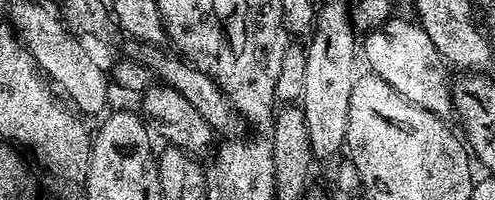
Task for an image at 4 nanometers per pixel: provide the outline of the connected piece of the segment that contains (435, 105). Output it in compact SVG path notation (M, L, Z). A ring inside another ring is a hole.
M388 17L380 31L375 31L361 42L361 54L371 65L370 73L391 85L407 100L437 117L450 119L453 114L453 78L447 75L448 63L437 52L429 32L418 21Z

